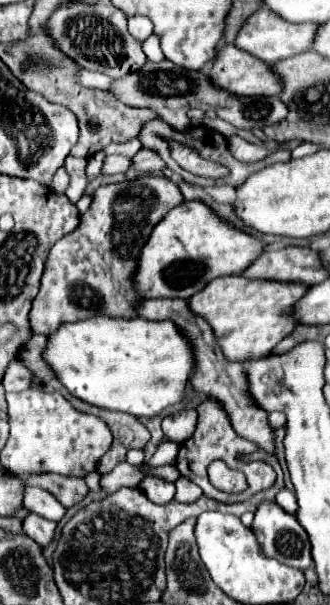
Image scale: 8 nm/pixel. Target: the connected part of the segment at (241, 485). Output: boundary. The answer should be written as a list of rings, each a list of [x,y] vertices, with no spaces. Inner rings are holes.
[[[221,460],[211,462],[207,472],[209,472],[209,482],[223,492],[241,492],[247,486],[245,476],[237,470],[227,468],[227,464]]]

